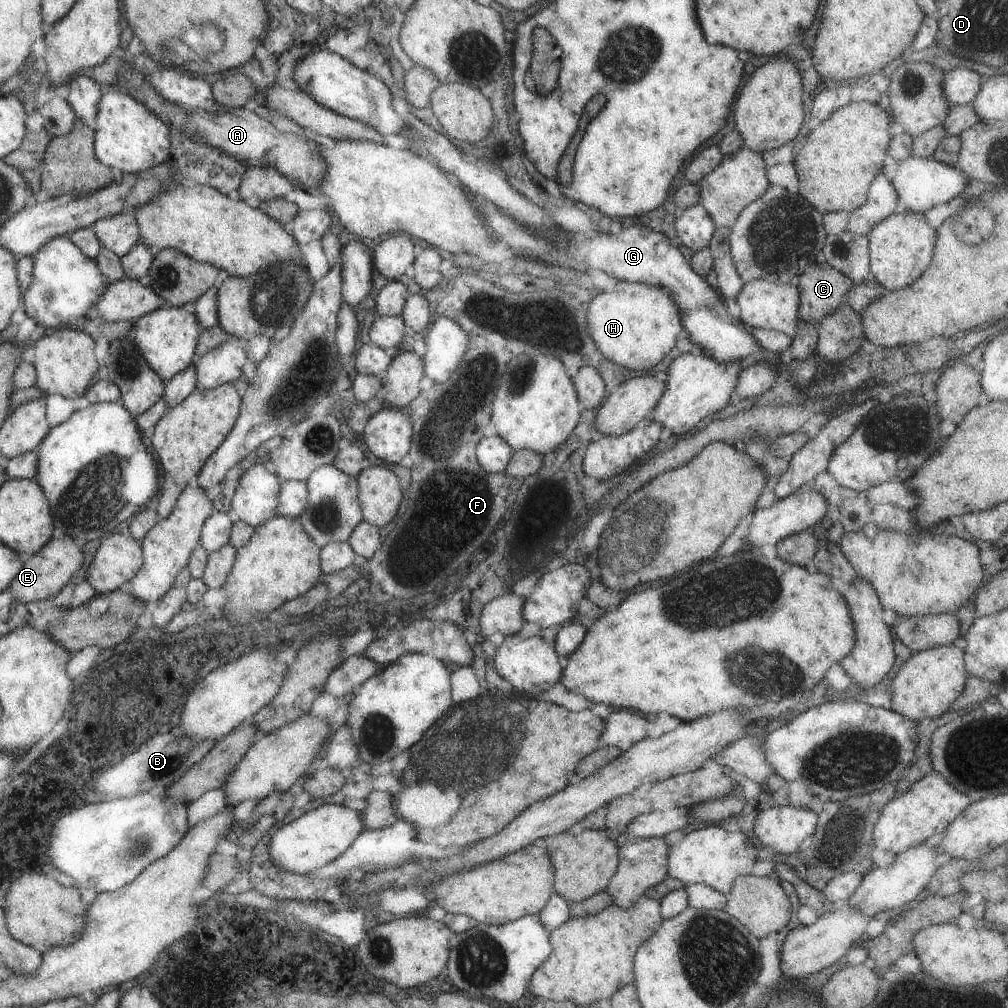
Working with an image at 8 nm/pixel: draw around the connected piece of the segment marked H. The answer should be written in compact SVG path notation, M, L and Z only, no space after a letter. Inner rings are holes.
M618 281L611 292L594 296L586 310L585 324L599 354L633 372L651 371L673 348L681 332L677 305L665 288L629 281Z

